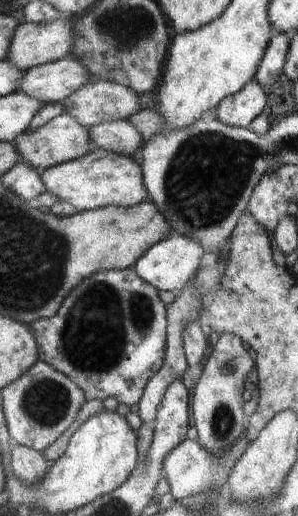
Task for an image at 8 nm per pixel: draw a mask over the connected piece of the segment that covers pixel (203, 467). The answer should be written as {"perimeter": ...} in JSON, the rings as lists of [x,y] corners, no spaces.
{"perimeter":[[[242,435],[238,442],[232,444],[232,448],[228,448],[218,458],[214,458],[200,444],[196,444],[193,440],[184,439],[180,444],[176,444],[172,450],[168,450],[166,456],[162,458],[160,476],[165,479],[169,488],[168,492],[174,499],[186,498],[190,494],[200,494],[200,492],[206,492],[208,488],[223,489],[234,462],[238,460],[238,457],[244,452],[246,447],[247,443]]]}

